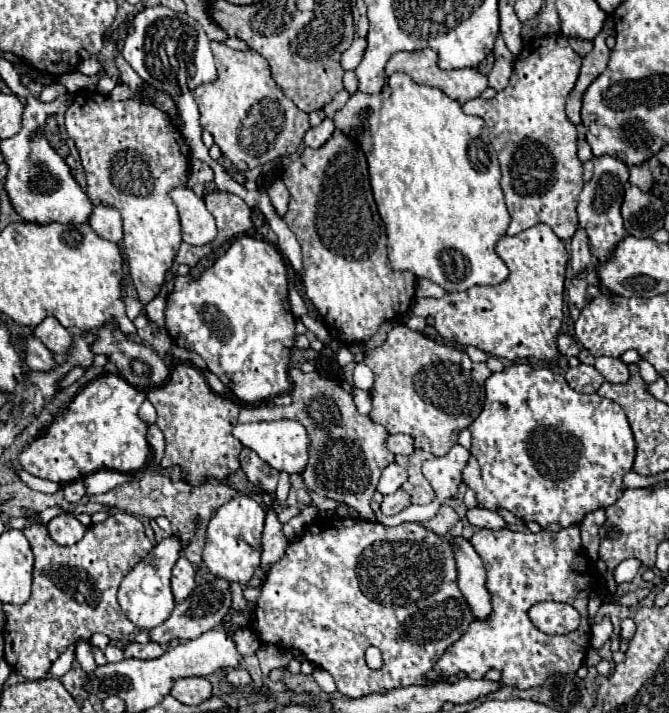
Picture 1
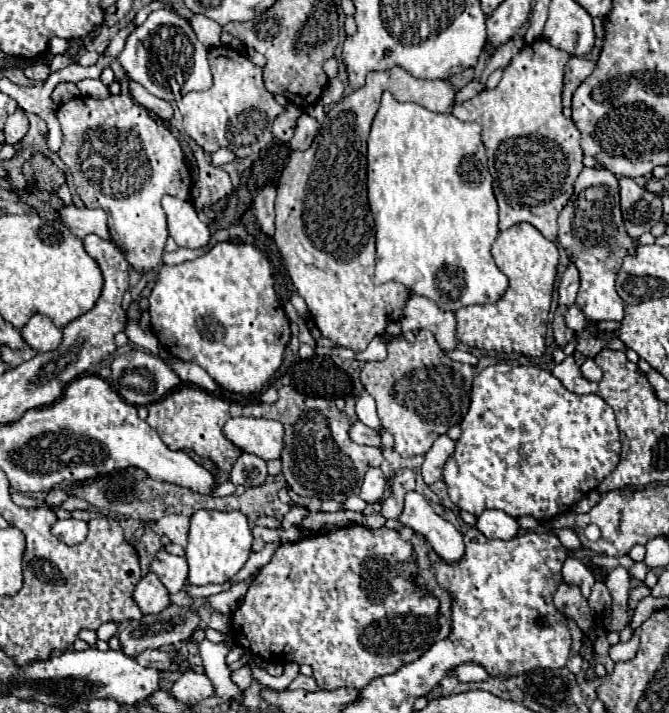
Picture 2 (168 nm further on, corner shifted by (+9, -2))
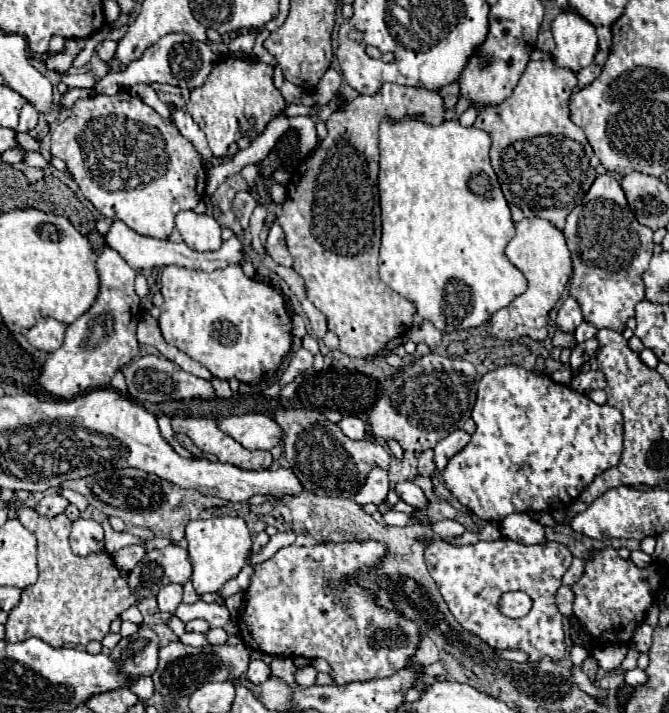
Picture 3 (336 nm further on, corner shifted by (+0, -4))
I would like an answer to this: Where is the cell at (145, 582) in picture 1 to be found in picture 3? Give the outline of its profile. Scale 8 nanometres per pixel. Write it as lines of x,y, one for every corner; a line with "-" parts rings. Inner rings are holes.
167,585
163,587
159,593
157,593
157,605
159,605
159,611
163,613
169,613
173,615
177,605
181,603
181,593
183,593
183,587
181,585

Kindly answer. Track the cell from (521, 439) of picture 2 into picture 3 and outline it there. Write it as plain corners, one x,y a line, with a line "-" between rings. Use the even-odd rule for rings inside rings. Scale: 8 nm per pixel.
505,365
505,367
499,367
499,369
483,375
483,379
479,381
479,387
477,387
477,401
475,401
471,417
477,425
477,431
473,433
469,445
463,451
459,451
455,457
449,459
449,465
443,471
443,479
445,479
445,485
451,489
453,497
483,521
499,521
511,513
537,513
537,511
567,509
567,505
571,505
579,497
579,493
583,493
583,489
587,489
587,485
591,485
591,481
595,477
599,477
599,473
605,473
607,469
619,465
619,457
623,451
623,417
621,417
619,409
615,409
611,405
597,405
587,395
571,389
569,385
555,383
549,375
539,375
539,373
523,369
519,365

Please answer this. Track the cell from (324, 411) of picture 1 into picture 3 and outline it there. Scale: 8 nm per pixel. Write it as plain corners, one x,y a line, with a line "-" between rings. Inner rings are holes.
279,409
275,411
275,421
283,429
283,453
291,465
291,471
299,477
305,491
323,493
327,497
347,497
353,499
363,487
367,473
375,467
389,469
391,453
373,439
353,441
349,439
337,423
325,419
321,411
315,409

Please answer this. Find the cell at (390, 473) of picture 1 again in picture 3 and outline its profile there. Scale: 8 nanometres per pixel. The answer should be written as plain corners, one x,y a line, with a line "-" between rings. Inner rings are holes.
373,469
367,475
367,481
361,487
361,491
355,495
355,501
359,505
367,505
367,503
381,505
385,501
387,493
389,493
389,477
387,477
387,471
385,469

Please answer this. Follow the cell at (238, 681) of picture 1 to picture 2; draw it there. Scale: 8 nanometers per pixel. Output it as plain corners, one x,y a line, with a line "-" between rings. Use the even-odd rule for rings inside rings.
246,665
246,667
242,667
242,669
238,669
238,671
232,671
232,679
234,679
234,683
244,691
244,689
248,689
250,687
250,683
254,681
254,677
252,677
252,671
250,671
250,667

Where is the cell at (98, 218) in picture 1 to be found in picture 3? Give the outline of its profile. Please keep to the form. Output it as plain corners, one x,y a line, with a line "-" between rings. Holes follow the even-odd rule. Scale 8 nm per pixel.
103,247
97,257
97,271
101,279
97,301
85,315
67,327
63,347
49,353
37,379
39,387
57,399
73,399
91,387
109,385
115,371
139,353
139,343
135,339
135,327
139,323
139,297
133,289
137,271
131,269
111,247

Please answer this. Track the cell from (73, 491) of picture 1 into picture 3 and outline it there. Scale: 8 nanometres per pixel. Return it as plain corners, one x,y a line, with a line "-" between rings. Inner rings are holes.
51,493
51,495
45,495
45,497
39,501
37,511
39,511
41,515
45,515
45,517
55,517
55,515
63,513
63,511
67,509
67,505
69,505
69,501
67,501
63,495

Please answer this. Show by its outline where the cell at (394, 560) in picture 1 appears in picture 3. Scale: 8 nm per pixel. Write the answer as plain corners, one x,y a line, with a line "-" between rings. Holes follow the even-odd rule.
345,541
345,543
319,543
313,547
289,545
279,549
271,559
261,563
253,577
251,585
245,591
245,611
239,619
241,639
247,647
263,651
275,657
307,657
307,659
325,659
331,665
331,677
337,685
347,685
351,681
371,681
381,677
391,677
403,667
411,665
411,659
417,651
421,633
415,621
407,619
395,609
385,609
377,603
375,593
363,589
361,585
347,583
347,575
357,571
369,573
377,569
387,555
387,545
381,541

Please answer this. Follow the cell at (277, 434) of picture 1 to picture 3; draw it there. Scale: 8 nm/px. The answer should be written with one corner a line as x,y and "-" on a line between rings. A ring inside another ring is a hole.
245,413
221,419
219,427
239,441
245,449
273,449
283,441
283,431
279,425
261,413

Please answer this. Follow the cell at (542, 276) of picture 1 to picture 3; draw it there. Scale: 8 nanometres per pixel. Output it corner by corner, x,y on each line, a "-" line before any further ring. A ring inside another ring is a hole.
523,219
521,223
517,223
517,235
507,243
505,255
525,275
529,287
523,295
513,299
511,305
491,315
491,321
487,323
487,337
501,341
517,341
521,337
531,337
535,341
543,341
547,337
549,311
561,299
561,293
565,291
565,285
573,273
565,237
545,219

